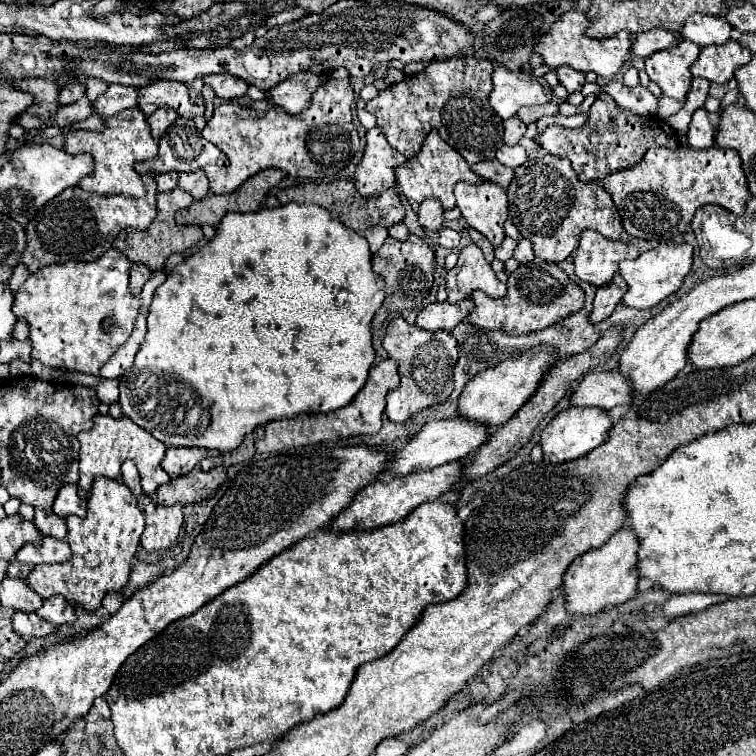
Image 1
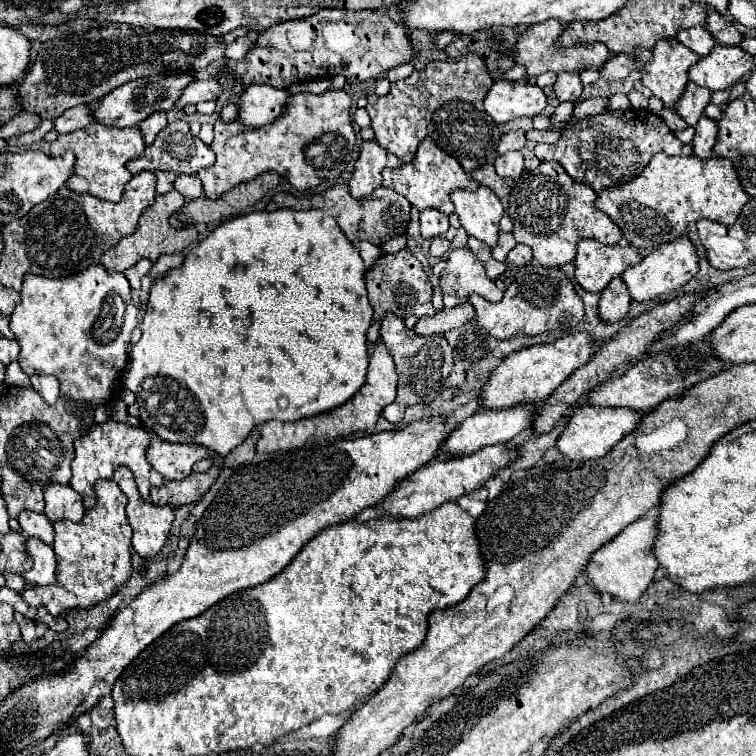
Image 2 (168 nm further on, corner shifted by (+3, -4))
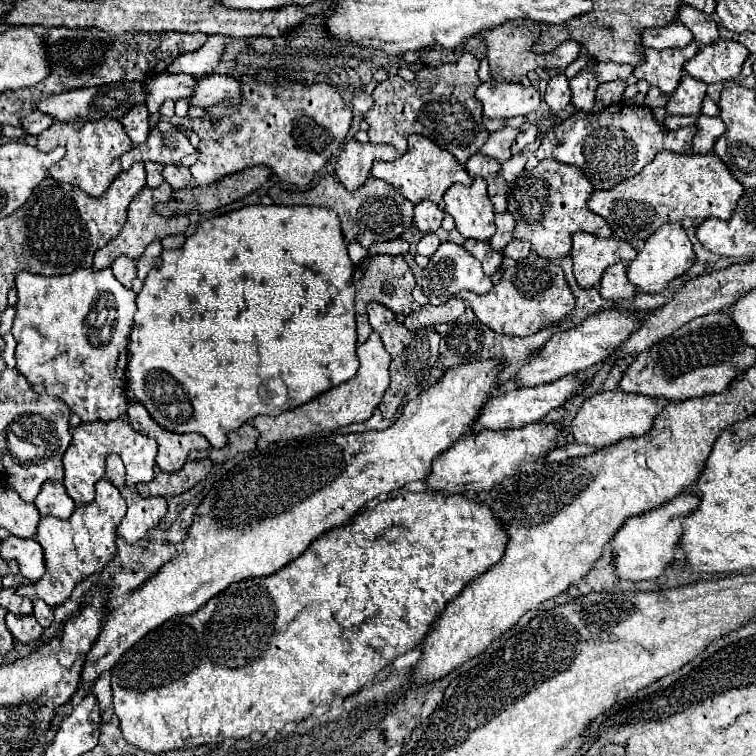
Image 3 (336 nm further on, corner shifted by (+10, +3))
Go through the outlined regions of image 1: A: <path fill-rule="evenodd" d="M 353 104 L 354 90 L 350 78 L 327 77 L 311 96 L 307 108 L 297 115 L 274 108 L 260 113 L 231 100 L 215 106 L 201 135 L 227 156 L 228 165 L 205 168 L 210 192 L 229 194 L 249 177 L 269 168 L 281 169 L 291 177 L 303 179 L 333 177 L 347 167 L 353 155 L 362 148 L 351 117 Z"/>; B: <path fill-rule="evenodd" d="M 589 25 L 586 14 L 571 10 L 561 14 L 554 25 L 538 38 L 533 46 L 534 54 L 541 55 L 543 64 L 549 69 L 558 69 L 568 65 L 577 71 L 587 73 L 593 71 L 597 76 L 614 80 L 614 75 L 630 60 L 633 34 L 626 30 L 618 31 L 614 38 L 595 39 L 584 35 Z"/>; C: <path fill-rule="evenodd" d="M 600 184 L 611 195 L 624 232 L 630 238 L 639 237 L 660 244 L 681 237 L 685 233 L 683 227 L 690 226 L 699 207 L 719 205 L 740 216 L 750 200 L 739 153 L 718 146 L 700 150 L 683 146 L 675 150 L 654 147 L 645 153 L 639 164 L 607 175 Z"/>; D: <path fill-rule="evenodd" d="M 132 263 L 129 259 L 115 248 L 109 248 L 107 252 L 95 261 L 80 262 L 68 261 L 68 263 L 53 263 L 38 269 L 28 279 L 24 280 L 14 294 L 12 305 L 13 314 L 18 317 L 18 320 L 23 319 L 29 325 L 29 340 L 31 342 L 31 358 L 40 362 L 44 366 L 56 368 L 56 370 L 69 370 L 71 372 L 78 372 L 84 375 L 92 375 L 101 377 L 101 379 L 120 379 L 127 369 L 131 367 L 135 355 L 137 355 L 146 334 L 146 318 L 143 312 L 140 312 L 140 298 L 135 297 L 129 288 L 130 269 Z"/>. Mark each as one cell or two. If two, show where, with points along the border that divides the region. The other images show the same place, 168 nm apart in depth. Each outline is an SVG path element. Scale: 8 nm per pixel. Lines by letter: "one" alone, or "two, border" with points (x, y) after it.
A: one
B: one
C: one
D: two, border (140, 312), (135, 319), (129, 337), (98, 370), (98, 375)

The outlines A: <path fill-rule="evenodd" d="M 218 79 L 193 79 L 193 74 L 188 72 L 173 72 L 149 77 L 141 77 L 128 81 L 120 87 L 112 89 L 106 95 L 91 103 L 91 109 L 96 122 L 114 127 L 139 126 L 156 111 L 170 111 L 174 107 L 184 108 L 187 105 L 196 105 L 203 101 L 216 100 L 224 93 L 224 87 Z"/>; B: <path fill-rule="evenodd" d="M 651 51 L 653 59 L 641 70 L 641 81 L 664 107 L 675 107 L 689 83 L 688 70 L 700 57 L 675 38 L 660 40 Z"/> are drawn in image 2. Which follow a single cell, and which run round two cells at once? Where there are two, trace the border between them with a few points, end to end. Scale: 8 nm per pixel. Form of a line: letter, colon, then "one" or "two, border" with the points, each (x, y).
A: two, border (193, 80), (183, 89), (182, 94), (175, 101), (176, 106)
B: one

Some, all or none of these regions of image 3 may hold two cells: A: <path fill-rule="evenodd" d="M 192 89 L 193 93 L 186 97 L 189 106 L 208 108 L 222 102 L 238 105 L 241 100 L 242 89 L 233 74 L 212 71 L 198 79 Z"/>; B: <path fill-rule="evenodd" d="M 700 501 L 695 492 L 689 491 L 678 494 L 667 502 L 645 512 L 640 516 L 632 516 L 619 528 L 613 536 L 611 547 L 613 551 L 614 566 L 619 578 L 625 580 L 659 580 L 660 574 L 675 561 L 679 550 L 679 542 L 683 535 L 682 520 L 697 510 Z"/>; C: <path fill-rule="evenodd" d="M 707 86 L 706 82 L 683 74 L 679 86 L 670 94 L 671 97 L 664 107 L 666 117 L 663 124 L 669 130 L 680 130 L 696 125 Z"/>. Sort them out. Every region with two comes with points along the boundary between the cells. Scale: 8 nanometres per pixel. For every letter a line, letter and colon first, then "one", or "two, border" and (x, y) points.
A: one
B: one
C: two, border (699, 114), (689, 113), (684, 115), (674, 113), (666, 116)

